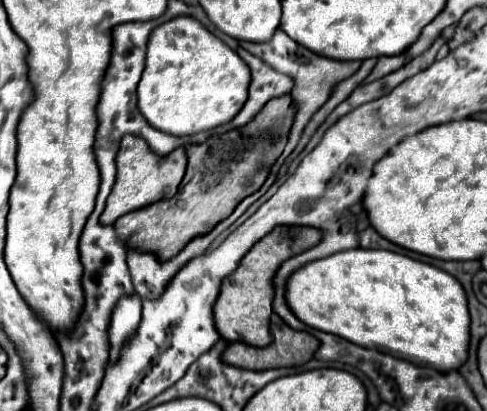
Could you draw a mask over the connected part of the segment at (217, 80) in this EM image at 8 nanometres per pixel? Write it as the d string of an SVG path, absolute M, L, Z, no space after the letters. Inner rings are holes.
M192 16L172 18L158 28L152 30L146 52L146 68L142 72L142 80L138 84L138 108L144 118L160 132L172 136L192 136L222 124L228 124L246 104L248 86L250 86L250 68L248 64L228 48L220 38L208 32L198 20Z

